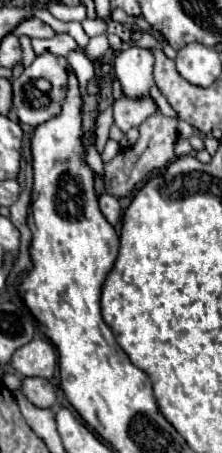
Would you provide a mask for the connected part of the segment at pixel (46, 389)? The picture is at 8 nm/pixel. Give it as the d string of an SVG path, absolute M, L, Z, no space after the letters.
M27 377L23 379L23 389L25 397L41 409L49 409L55 405L55 389L47 379L41 377Z

